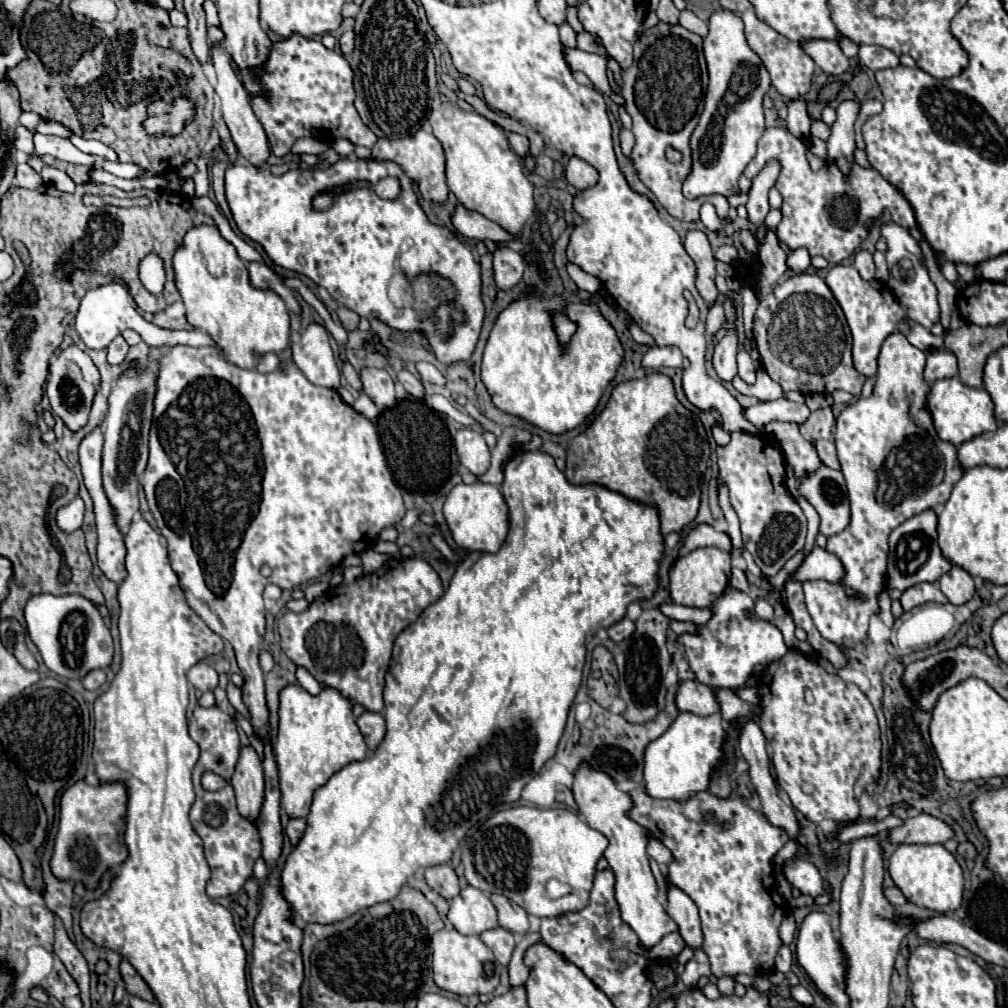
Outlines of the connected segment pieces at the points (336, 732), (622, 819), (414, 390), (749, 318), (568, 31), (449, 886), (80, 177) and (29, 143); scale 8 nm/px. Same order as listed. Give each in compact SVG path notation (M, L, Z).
M291 685L281 691L279 699L279 725L273 751L281 783L281 807L291 819L303 819L309 813L315 789L323 787L349 761L361 761L367 755L367 745L355 725L351 703L339 691L323 687L317 697L311 697L299 685Z
M581 761L581 765L577 767L571 791L589 827L601 831L609 839L605 859L609 861L609 867L615 873L615 899L621 909L621 919L639 935L639 941L645 949L653 947L661 941L663 935L677 931L679 927L665 913L663 905L655 899L657 885L645 851L649 843L649 831L629 817L629 811L633 809L631 795L619 791L613 777L609 777L605 771L595 771L587 761Z
M401 371L401 373L397 375L397 379L403 383L403 387L405 387L405 391L407 391L409 395L413 395L413 397L417 397L417 399L423 399L423 397L425 397L425 387L423 387L423 383L421 383L417 377L413 377L409 371Z
M745 289L741 293L741 313L743 313L743 323L745 323L745 335L751 341L751 345L753 345L753 335L751 335L753 331L751 331L751 327L753 327L753 315L755 315L757 303L759 301L757 301L757 295L753 291Z
M565 21L561 27L559 27L559 33L561 33L561 43L565 47L575 47L575 37L577 33L571 29L571 25Z
M435 865L425 869L425 881L433 891L443 895L445 899L453 899L459 893L459 879L453 867L449 865Z
M59 165L61 171L65 171L75 183L87 183L91 181L89 171L93 171L93 165Z
M19 125L15 129L15 147L27 155L33 155L33 133Z

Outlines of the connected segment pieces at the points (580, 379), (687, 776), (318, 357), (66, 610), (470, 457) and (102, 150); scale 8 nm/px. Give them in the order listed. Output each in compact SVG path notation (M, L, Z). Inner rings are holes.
M531 287L523 291L523 299L517 299L509 303L497 317L493 331L489 335L489 341L485 345L483 353L483 367L481 367L481 379L487 387L487 391L493 397L493 403L511 415L523 417L529 423L549 431L549 433L565 433L569 429L579 427L597 407L605 387L613 381L617 375L617 369L623 361L623 345L617 337L617 331L613 325L601 315L599 307L589 303L571 303L569 299L561 295L553 295L549 299L541 299L535 295ZM555 313L569 313L571 323L577 325L577 331L569 339L567 345L561 345L557 339L557 331L553 325Z
M679 713L671 727L645 749L643 757L643 779L647 795L655 799L687 801L709 785L709 775L721 759L721 739L725 739L725 729L721 725L721 715L699 717L693 713Z
M311 323L307 331L301 335L301 339L291 345L293 361L303 371L303 375L321 387L339 389L341 373L335 365L335 355L329 345L329 335L323 325Z
M35 595L25 605L25 621L27 621L29 637L33 639L33 643L39 649L39 653L43 655L45 665L53 673L57 673L59 677L65 677L65 679L83 679L93 669L105 669L111 663L111 659L113 659L111 633L105 627L105 623L103 623L99 611L95 609L95 605L89 599L81 597L81 595L63 595L63 597Z
M459 429L453 438L453 444L461 465L471 473L483 475L489 467L489 447L479 431Z
M71 135L71 137L67 137L73 145L77 145L81 151L85 151L85 153L95 153L95 155L103 155L103 157L107 157L109 161L117 161L117 157L115 157L115 151L111 151L109 147L105 147L103 143L99 143L99 141L87 141L87 139L81 139L81 137L77 137L77 135Z

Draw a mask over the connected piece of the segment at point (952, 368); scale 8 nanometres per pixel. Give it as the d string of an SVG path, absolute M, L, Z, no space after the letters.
M939 349L935 353L929 353L927 357L927 373L925 373L925 383L931 385L939 379L949 379L957 375L957 359L953 353Z

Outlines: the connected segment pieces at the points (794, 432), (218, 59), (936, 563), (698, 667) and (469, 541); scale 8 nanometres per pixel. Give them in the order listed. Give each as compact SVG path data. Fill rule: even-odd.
M771 421L769 425L765 425L765 433L777 439L789 465L795 469L797 479L805 475L805 471L815 471L821 465L815 447L811 443L805 443L805 439L801 439L799 425Z
M213 51L211 53L211 61L215 65L215 71L217 71L217 87L215 87L215 93L221 97L221 111L223 111L223 119L225 119L225 125L231 133L231 139L237 147L237 153L241 157L245 157L253 167L263 167L271 155L269 151L269 143L267 143L267 137L265 137L265 131L261 127L261 123L257 121L257 117L253 115L251 107L249 107L249 99L247 99L247 91L243 87L243 83L239 81L237 77L237 71L233 71L231 67L231 59L225 51Z
M929 509L897 527L889 537L889 561L887 561L887 589L899 589L901 593L919 583L935 583L951 569L951 563L941 557L937 547L937 515Z
M727 589L717 601L713 617L699 627L697 635L681 635L687 661L697 679L709 687L741 687L753 673L755 665L769 665L779 661L789 649L781 631L767 621L749 621L747 609L753 607L753 599L745 593Z
M459 483L451 489L451 493L445 499L443 515L447 521L447 527L451 531L451 537L455 539L457 547L465 553L481 551L481 553L497 553L501 543L505 541L509 521L507 521L507 505L503 501L503 495L499 487L489 483L473 483L465 485Z

